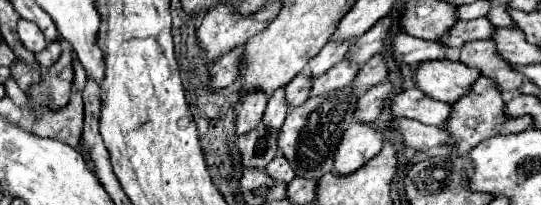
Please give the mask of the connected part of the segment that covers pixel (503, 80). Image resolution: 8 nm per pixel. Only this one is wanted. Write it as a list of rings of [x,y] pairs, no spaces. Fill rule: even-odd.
[[[473,40],[473,42],[465,42],[461,46],[461,56],[459,60],[471,68],[477,68],[483,76],[491,78],[497,86],[497,90],[517,90],[525,78],[521,78],[521,74],[513,74],[513,70],[509,70],[509,62],[505,62],[503,58],[499,58],[499,54],[493,50],[493,42],[491,40]]]

